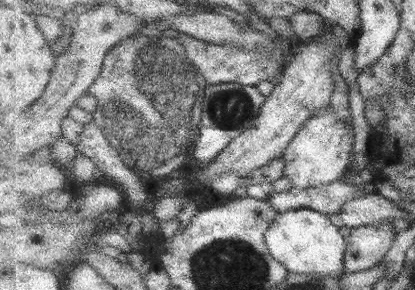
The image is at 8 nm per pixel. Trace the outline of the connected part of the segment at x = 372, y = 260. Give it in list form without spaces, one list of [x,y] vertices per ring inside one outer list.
[[[392,220],[352,229],[347,238],[345,272],[366,271],[383,262],[396,233]]]

